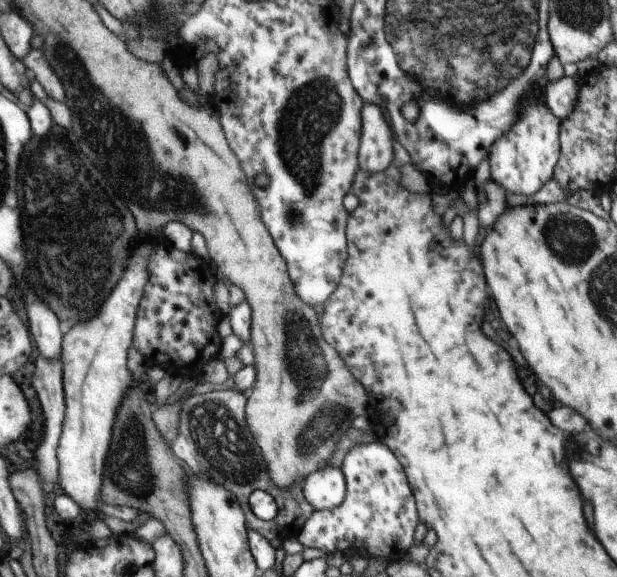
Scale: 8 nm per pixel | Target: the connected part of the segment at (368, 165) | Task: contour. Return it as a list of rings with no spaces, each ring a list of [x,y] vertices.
[[[363,103],[362,145],[359,146],[359,168],[381,172],[395,160],[394,137],[383,110],[377,104]]]

